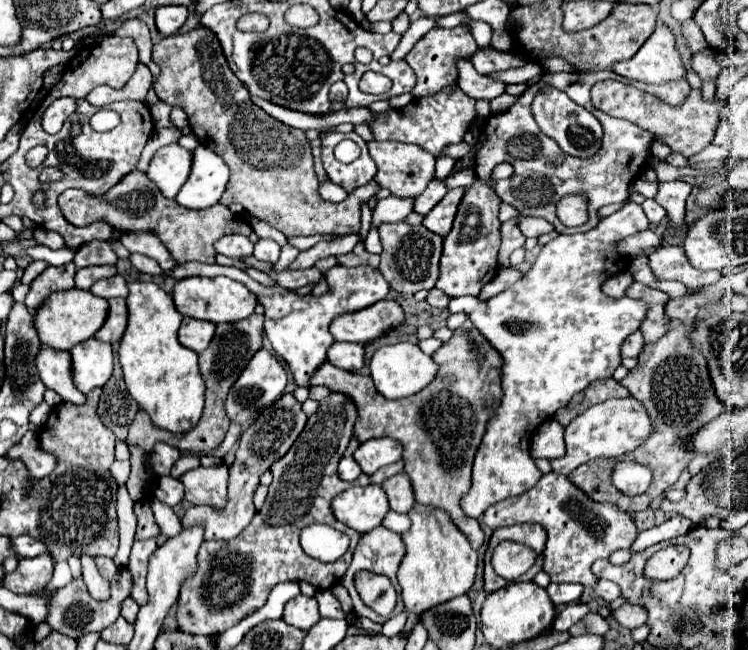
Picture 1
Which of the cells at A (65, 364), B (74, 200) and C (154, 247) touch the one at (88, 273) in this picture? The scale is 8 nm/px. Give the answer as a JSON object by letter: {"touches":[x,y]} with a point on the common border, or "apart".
{"A":"apart","B":"apart","C":"apart"}

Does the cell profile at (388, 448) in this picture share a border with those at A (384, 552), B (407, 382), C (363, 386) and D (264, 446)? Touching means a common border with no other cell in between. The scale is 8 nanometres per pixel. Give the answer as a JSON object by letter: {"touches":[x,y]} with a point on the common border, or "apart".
{"A":"apart","B":"apart","C":{"touches":[391,438]},"D":"apart"}

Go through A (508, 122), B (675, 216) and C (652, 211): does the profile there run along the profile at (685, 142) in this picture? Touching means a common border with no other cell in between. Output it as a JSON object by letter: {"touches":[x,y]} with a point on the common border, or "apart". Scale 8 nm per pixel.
{"A":{"touches":[611,115]},"B":"apart","C":"apart"}

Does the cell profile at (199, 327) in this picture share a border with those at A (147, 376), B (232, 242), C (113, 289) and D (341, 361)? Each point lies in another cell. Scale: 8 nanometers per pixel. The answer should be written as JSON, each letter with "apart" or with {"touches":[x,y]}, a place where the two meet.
{"A":{"touches":[180,342]},"B":"apart","C":"apart","D":"apart"}

